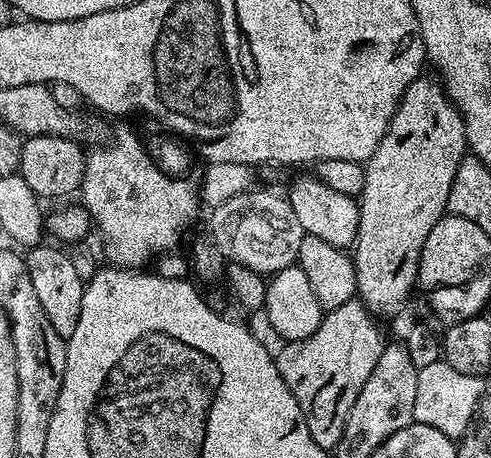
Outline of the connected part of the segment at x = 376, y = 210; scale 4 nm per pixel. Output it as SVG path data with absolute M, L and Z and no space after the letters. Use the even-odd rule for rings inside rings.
M427 77L412 80L403 94L385 136L365 163L365 184L357 199L359 227L353 247L357 272L355 292L358 301L375 316L393 313L403 301L406 303L412 297L411 289L416 289L419 276L421 248L425 248L425 239L433 232L433 224L445 216L449 188L453 188L453 176L457 176L457 164L461 164L463 155L469 150L467 129L459 109L451 103L442 81Z

